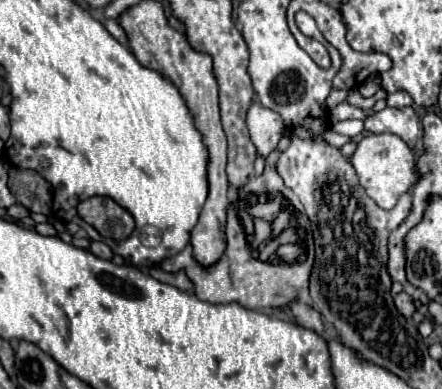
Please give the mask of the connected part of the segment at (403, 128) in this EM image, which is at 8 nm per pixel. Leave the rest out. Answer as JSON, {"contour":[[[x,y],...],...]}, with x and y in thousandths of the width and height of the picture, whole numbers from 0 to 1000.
{"contour":[[[869,275],[860,290],[833,296],[824,306],[824,332],[837,342],[900,347],[937,383],[950,347],[950,301],[937,290],[932,275],[910,275],[910,280]]]}

